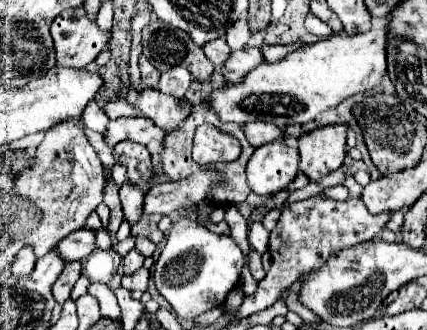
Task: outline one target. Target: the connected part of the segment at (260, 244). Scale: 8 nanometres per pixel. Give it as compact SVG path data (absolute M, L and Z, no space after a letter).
M252 222L248 240L261 255L269 250L269 233L261 223Z

